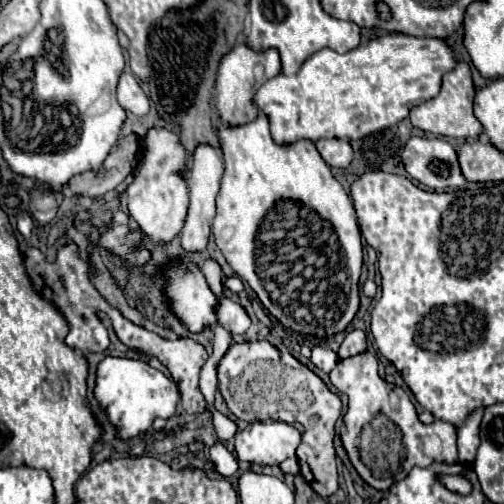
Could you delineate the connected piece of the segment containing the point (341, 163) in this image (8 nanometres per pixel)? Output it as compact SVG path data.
M340 138L318 140L316 148L328 166L346 168L352 162L352 148L346 140L340 140Z

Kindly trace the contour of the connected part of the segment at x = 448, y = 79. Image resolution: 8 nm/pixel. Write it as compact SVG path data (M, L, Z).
M458 62L458 66L442 78L440 94L434 100L428 100L428 102L410 110L410 122L414 128L432 132L436 136L474 140L484 132L484 128L472 114L472 102L474 102L474 84L472 84L470 68L466 62Z

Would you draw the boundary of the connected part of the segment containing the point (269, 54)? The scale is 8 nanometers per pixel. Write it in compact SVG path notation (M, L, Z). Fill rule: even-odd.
M242 38L236 46L232 46L232 50L222 56L220 70L218 70L220 78L216 82L216 88L218 88L216 110L218 110L220 122L222 124L244 124L244 122L254 120L260 112L254 102L254 94L266 80L278 76L280 70L282 70L282 64L280 64L278 50L270 48L264 52L256 52L250 48L246 38Z

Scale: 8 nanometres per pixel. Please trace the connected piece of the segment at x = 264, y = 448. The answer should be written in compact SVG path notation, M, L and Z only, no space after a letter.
M254 422L248 428L236 432L234 436L234 448L238 460L260 464L260 466L280 466L286 458L292 458L296 452L296 446L300 442L300 432L286 422Z

